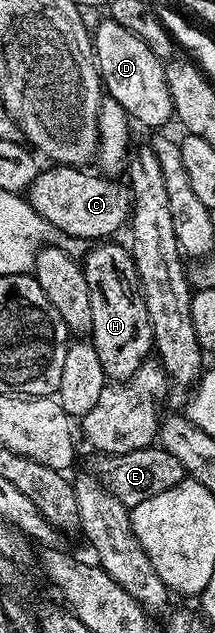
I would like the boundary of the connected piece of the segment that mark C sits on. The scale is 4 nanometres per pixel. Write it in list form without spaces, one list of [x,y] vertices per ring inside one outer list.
[[[46,166],[38,177],[30,183],[28,199],[30,205],[56,230],[75,236],[83,242],[96,242],[113,236],[114,232],[125,227],[132,210],[129,189],[101,175],[86,173],[78,166]]]

